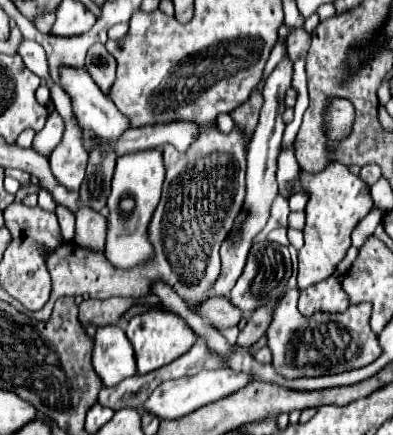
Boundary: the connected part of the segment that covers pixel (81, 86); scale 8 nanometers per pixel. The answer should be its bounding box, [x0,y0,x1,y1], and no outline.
[60,69,130,141]

